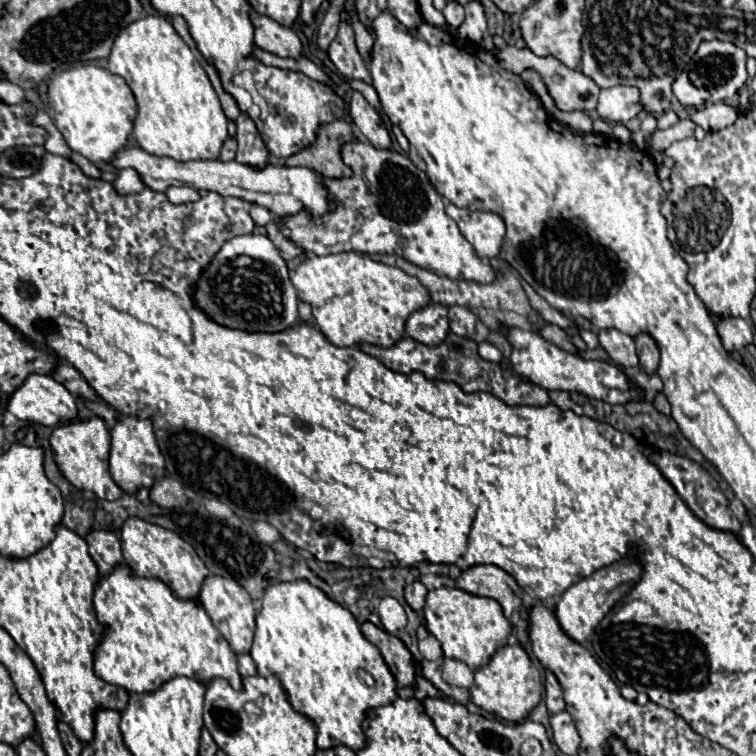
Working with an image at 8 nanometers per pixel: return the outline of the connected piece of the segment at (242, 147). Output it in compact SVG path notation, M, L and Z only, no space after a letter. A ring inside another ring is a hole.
M240 115L236 119L236 127L238 127L236 161L244 161L250 165L264 165L264 161L268 161L268 151L264 149L264 141L258 135L254 121L246 115Z

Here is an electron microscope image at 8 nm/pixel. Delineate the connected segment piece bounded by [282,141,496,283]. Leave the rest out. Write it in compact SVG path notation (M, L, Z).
M346 143L342 147L344 163L352 167L354 175L350 179L322 179L332 193L336 193L336 199L340 201L340 209L336 213L328 213L328 217L320 217L320 221L312 221L308 213L300 213L300 217L284 217L282 223L292 231L290 241L304 249L312 251L316 255L330 255L330 253L342 253L358 249L362 253L394 253L418 267L428 267L434 273L446 275L450 279L466 279L476 283L488 283L496 279L496 273L490 263L484 263L472 245L466 241L466 237L458 231L458 225L446 217L444 205L436 189L430 185L424 171L420 171L406 155L402 155L398 149L376 149L370 143Z

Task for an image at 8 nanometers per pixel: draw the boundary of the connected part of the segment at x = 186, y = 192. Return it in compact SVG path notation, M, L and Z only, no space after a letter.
M168 189L166 197L170 199L170 203L174 205L182 205L182 203L190 203L190 201L198 201L200 199L200 193L196 189Z

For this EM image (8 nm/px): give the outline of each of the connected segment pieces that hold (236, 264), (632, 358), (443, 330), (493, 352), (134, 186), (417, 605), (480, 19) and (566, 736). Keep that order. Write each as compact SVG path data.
M264 235L228 239L194 283L192 301L218 325L250 333L280 333L298 321L298 295L290 283L286 261Z
M604 329L598 333L600 345L606 349L610 359L624 367L624 369L638 369L638 355L636 355L636 345L634 339L618 329Z
M428 303L406 319L406 335L424 345L438 345L448 333L448 307Z
M480 343L480 357L484 357L486 361L502 361L502 351L498 347L494 347L492 343Z
M122 169L116 173L114 179L114 189L120 195L130 195L130 193L140 193L144 189L144 183L140 181L140 177L136 177L136 173L132 173L132 169Z
M412 581L404 587L404 599L406 603L414 609L414 611L420 611L424 607L424 599L426 599L426 593L428 589L420 583L420 581Z
M470 1L464 9L466 9L466 19L458 27L458 37L462 41L478 45L482 41L482 37L486 35L486 29L488 29L484 7L480 1Z
M566 711L556 713L550 717L550 725L552 725L554 743L560 747L560 751L566 755L576 755L580 747L580 735L572 717Z

